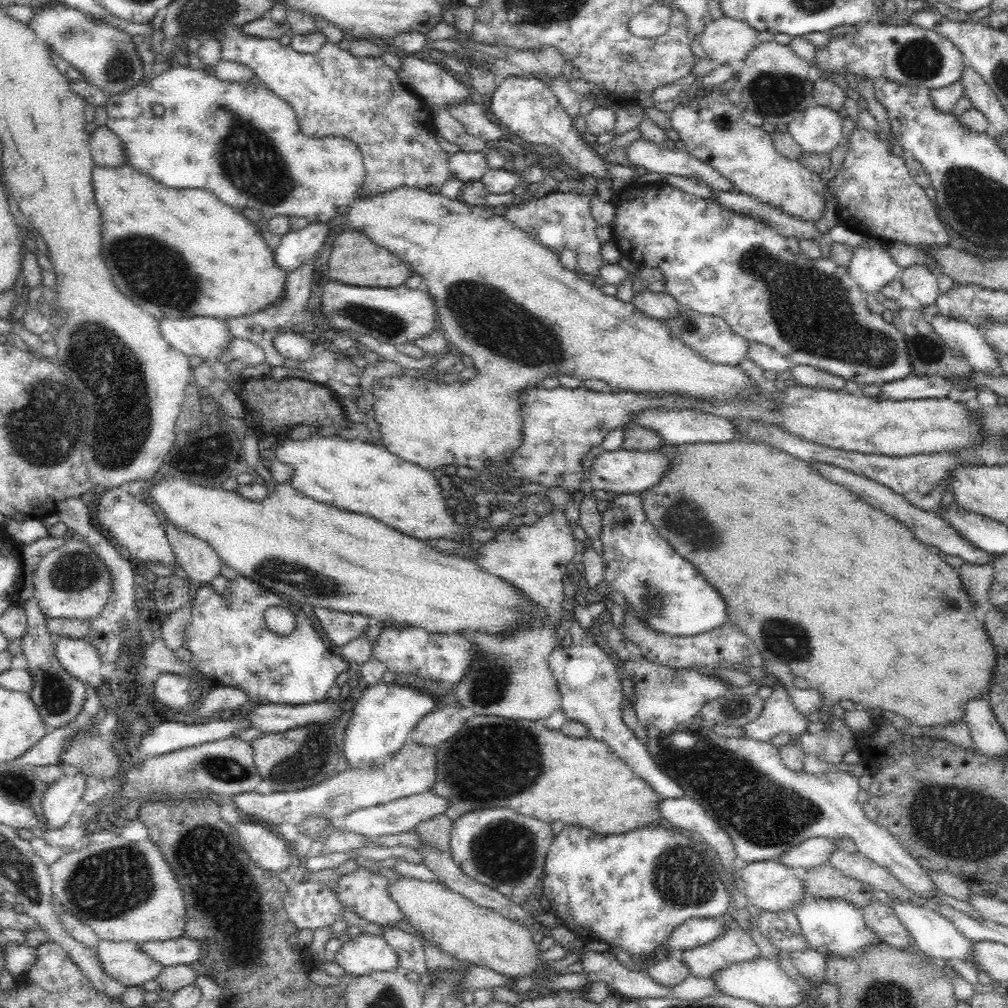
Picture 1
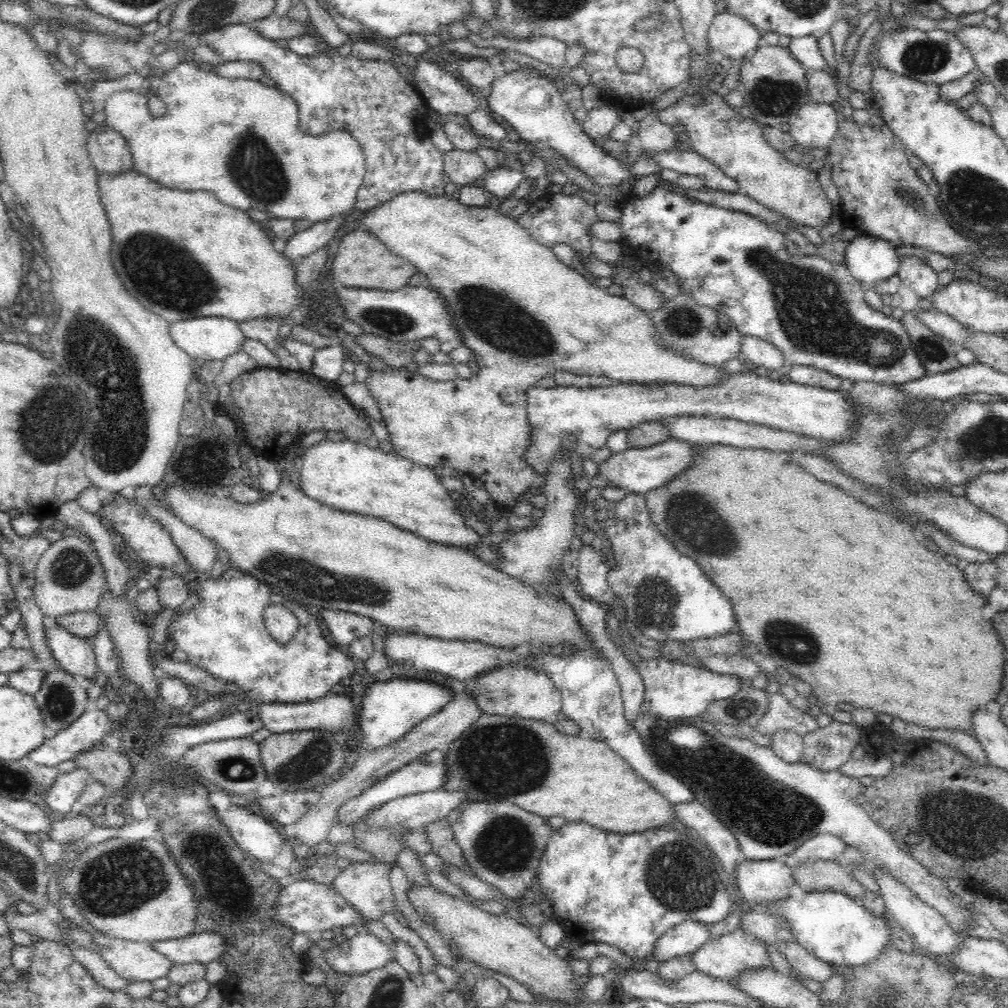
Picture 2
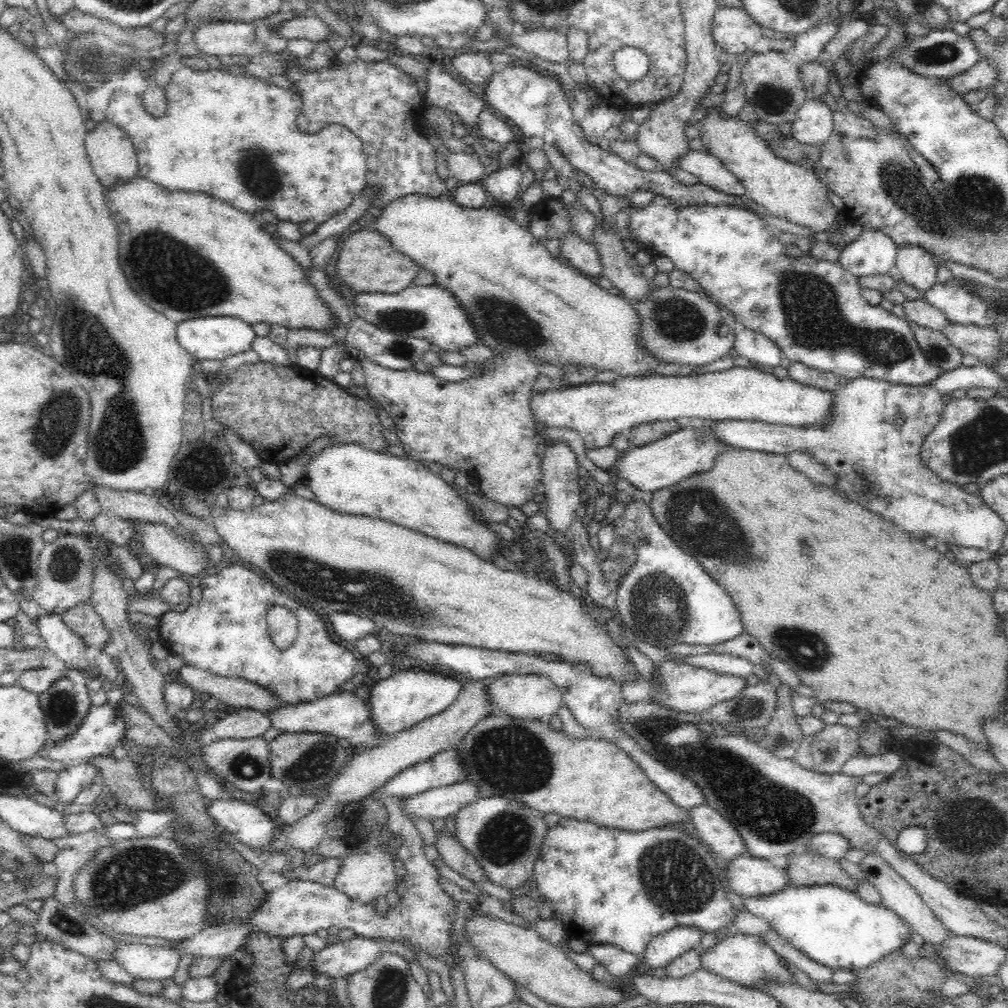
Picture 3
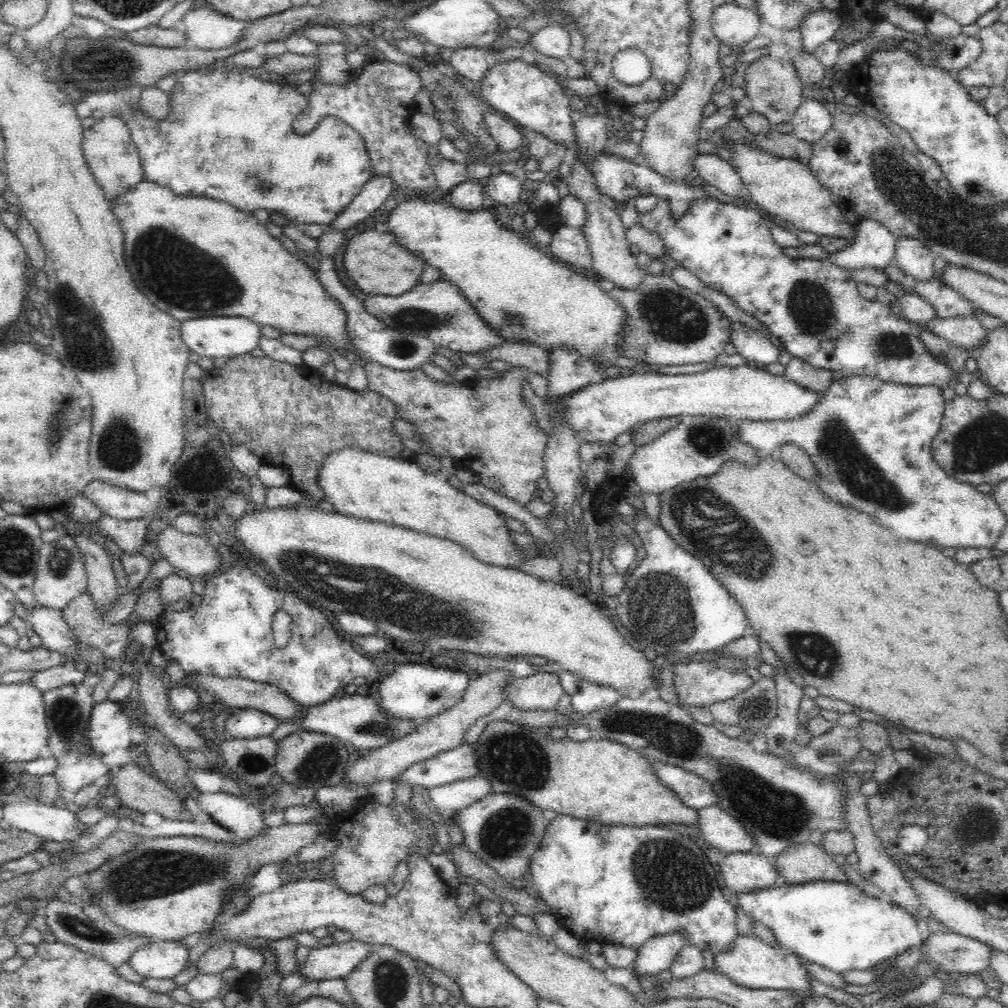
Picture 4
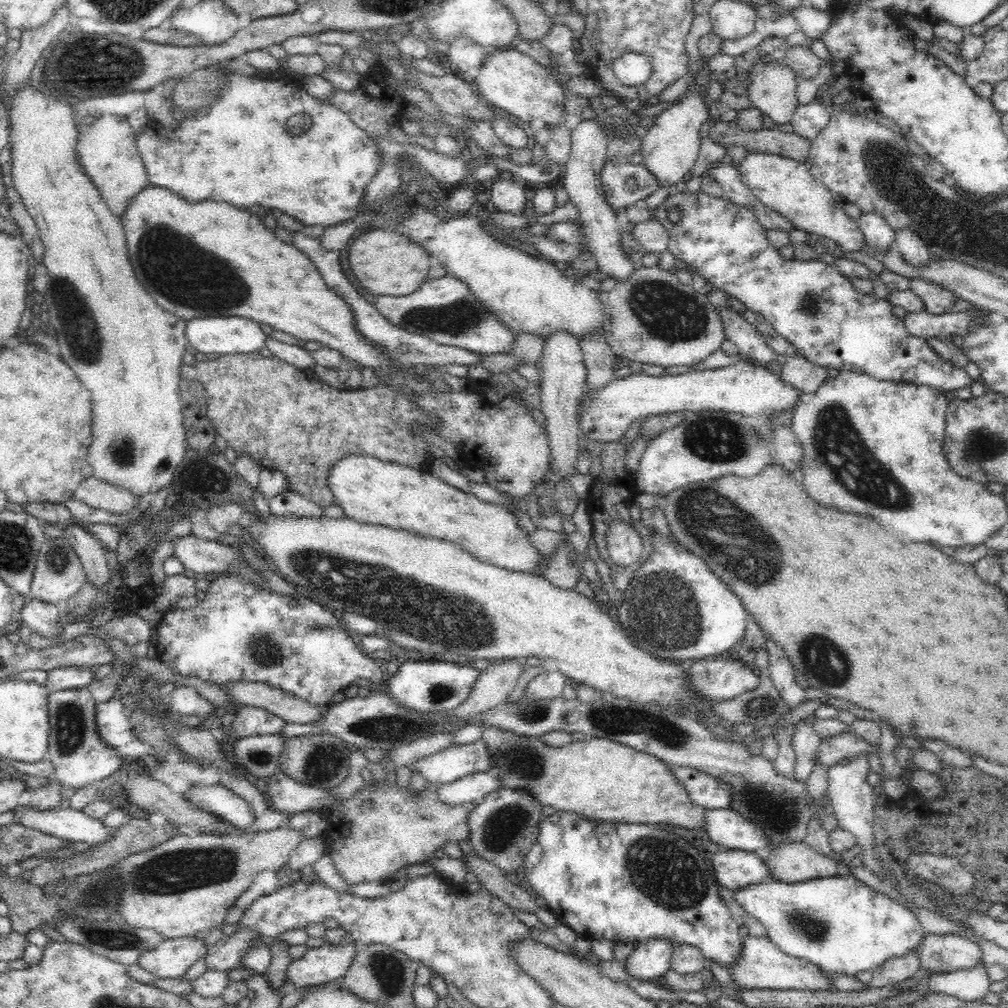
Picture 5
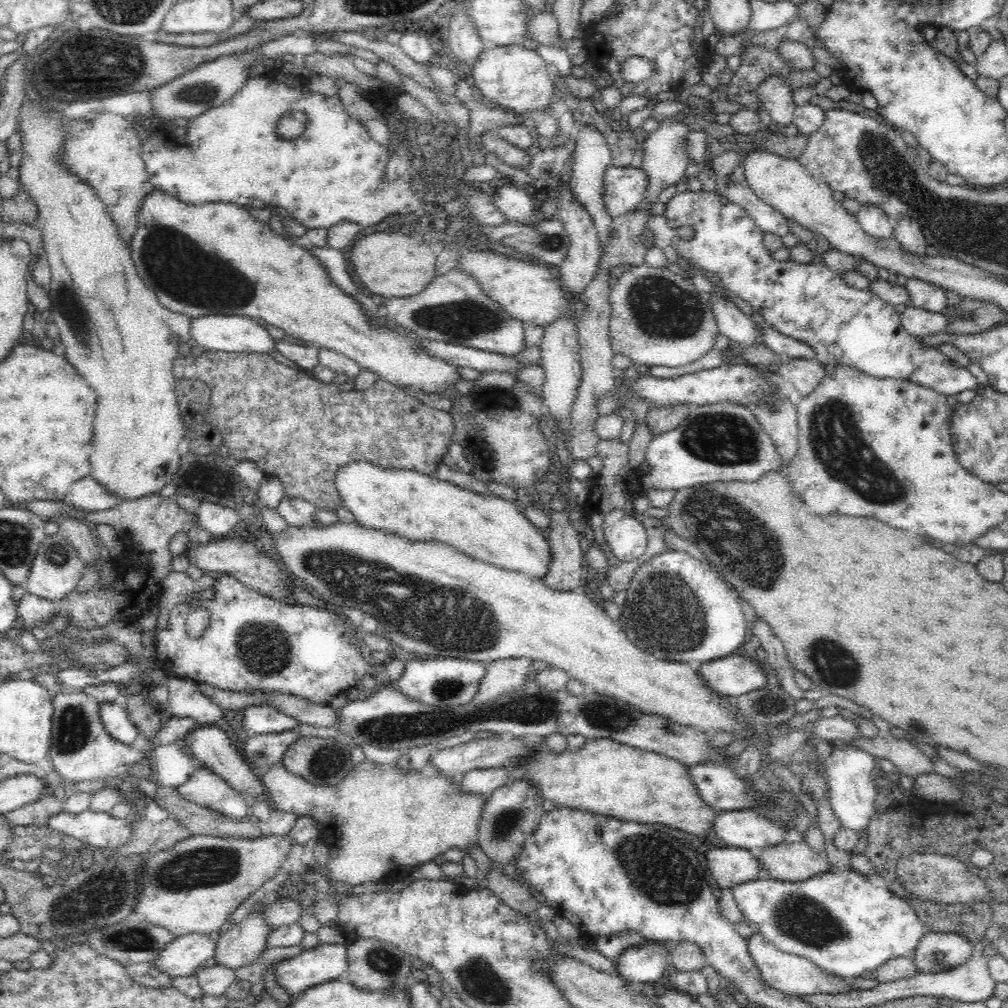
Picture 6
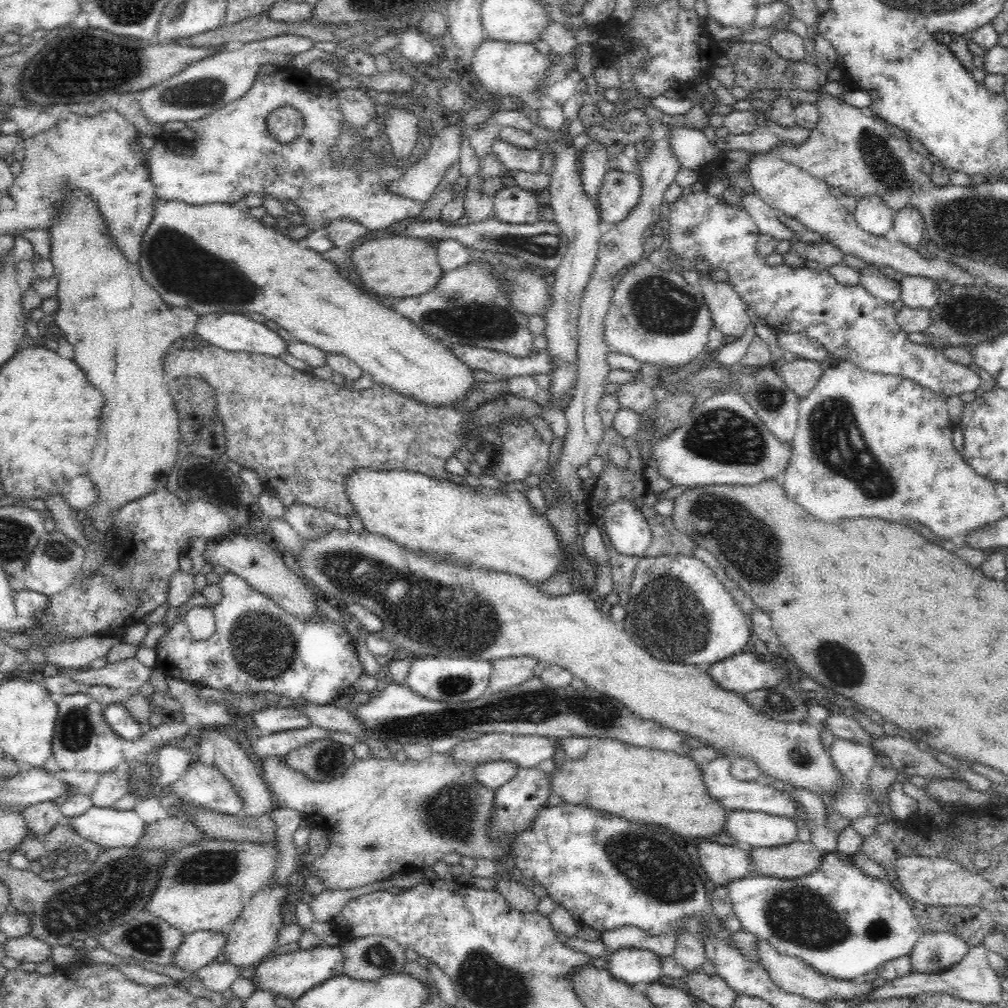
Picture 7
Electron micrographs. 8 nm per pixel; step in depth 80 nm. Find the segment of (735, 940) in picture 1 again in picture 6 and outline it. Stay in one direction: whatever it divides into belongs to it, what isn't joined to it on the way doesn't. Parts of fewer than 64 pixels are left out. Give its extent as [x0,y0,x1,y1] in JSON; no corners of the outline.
[746,933,853,995]

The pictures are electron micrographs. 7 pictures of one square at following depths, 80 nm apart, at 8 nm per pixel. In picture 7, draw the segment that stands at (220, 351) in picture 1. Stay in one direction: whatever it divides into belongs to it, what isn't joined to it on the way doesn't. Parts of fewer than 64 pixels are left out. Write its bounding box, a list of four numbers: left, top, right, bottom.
[192,314,286,357]

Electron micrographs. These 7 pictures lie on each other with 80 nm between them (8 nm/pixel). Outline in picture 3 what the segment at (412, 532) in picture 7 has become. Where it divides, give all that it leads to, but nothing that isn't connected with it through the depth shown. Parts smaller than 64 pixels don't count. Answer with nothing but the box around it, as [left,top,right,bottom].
[303,443,500,562]

